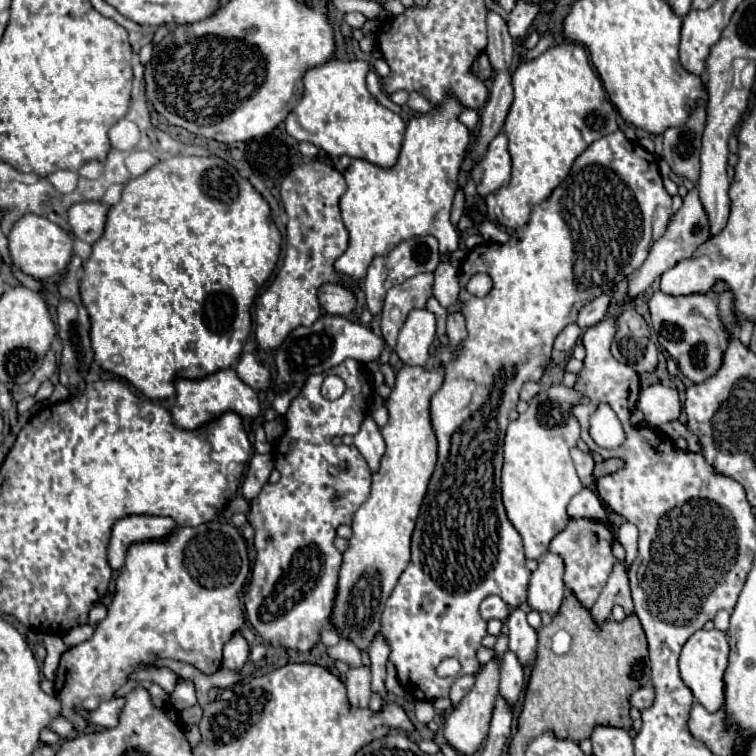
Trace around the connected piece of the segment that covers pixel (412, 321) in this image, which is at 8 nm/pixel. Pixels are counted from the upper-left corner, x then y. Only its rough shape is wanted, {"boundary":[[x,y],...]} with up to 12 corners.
{"boundary":[[412,310],[400,328],[396,354],[424,366],[436,316]]}

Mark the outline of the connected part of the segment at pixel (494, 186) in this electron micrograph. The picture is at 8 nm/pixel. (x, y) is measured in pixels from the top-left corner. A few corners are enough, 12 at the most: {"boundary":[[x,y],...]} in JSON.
{"boundary":[[504,132],[478,164],[480,198],[508,186],[512,160]]}

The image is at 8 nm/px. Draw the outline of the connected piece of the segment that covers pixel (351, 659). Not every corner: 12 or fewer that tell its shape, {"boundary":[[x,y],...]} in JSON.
{"boundary":[[350,638],[328,648],[336,660],[360,666],[360,650]]}

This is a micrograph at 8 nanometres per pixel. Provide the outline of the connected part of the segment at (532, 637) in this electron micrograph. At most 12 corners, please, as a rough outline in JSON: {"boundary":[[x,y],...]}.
{"boundary":[[522,610],[508,616],[510,652],[526,668],[536,660],[538,636]]}

